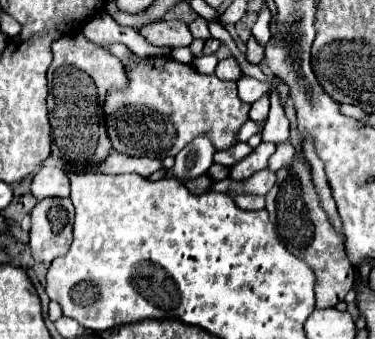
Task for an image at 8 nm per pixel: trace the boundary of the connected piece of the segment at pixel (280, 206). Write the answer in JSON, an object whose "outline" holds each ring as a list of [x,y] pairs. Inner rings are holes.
{"outline":[[[300,150],[290,166],[280,168],[276,172],[276,184],[266,194],[266,210],[270,220],[280,234],[282,244],[288,252],[304,260],[316,274],[316,308],[332,308],[344,300],[344,296],[352,290],[354,284],[354,266],[346,260],[344,254],[344,238],[334,230],[328,220],[328,214],[320,206],[320,198],[316,194],[312,182],[312,170],[308,160]]]}

